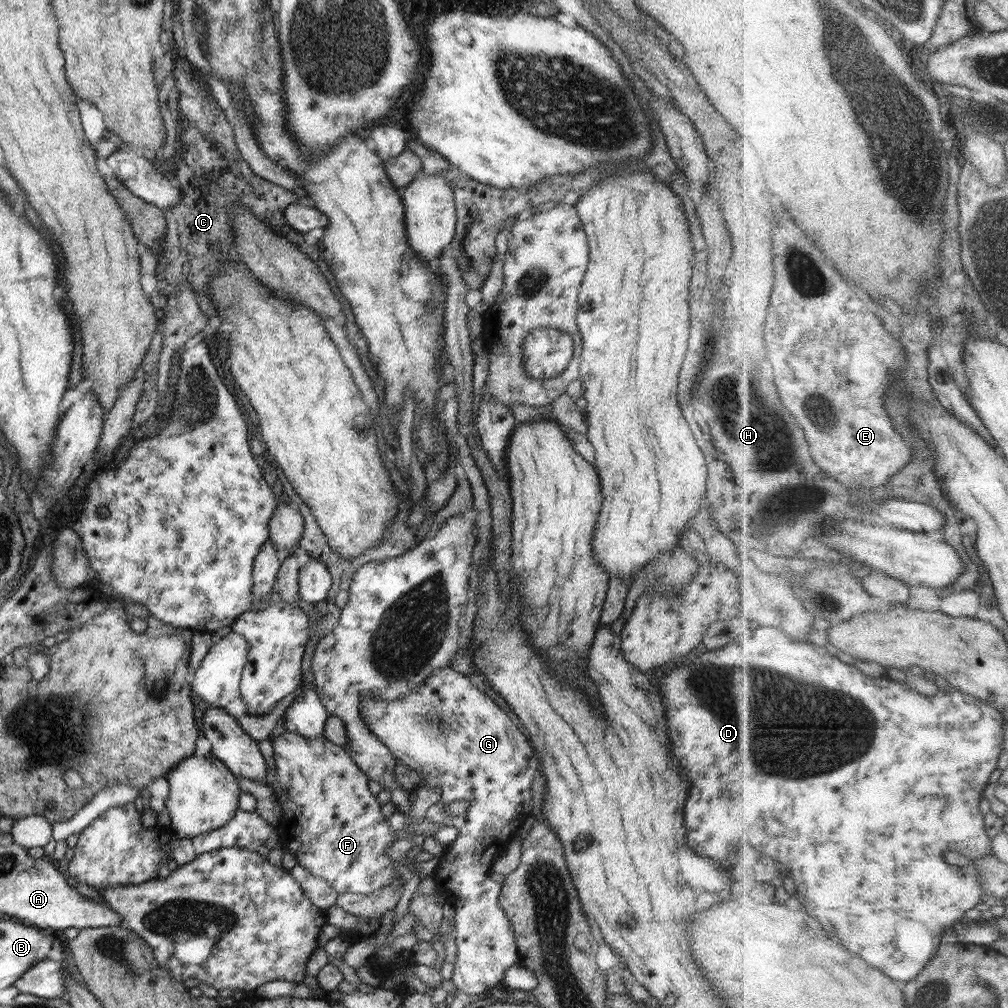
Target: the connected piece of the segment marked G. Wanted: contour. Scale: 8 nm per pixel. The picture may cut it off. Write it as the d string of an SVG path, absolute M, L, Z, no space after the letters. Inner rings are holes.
M452 667L438 668L424 680L422 686L394 702L372 700L364 696L360 700L360 709L369 730L396 755L398 764L406 764L420 776L422 774L424 781L421 785L440 787L440 803L428 808L426 819L443 826L454 826L459 830L456 840L447 846L432 876L437 892L442 894L455 910L453 934L457 950L448 986L475 999L477 995L489 993L494 986L498 986L506 970L520 963L520 952L514 939L516 933L498 903L502 883L493 880L490 873L499 848L506 846L504 842L508 842L518 830L518 824L514 822L528 817L532 812L532 781L538 772L538 759L528 738L512 724L508 714L484 693L475 680L467 674L454 671ZM456 800L468 802L468 809L464 815L450 817L444 811L444 804L448 806Z

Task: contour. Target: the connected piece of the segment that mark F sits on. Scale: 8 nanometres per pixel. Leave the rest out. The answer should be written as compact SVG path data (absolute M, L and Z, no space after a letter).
M285 731L272 743L274 752L271 766L276 768L273 792L282 810L282 817L275 827L279 847L287 848L296 861L316 878L322 878L338 894L354 893L368 896L388 885L398 883L404 890L405 882L398 878L386 850L396 842L388 819L380 810L376 795L368 789L368 775L356 765L344 747L326 738L306 738L295 732Z

